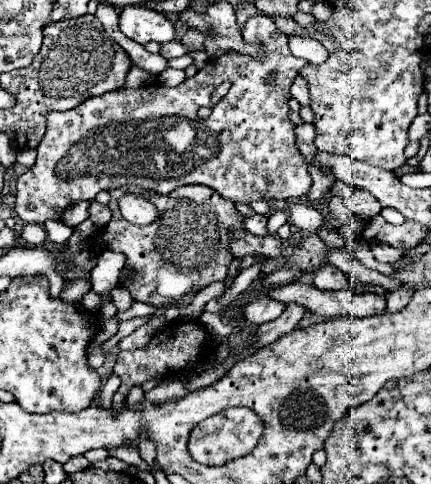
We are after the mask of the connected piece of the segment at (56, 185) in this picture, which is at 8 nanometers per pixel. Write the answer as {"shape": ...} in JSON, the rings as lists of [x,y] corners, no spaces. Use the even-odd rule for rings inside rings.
{"shape":[[[252,16],[246,20],[242,32],[244,40],[264,44],[264,60],[252,60],[238,52],[226,52],[220,58],[210,58],[196,76],[186,78],[174,88],[160,82],[144,84],[138,88],[114,90],[104,96],[96,96],[66,112],[48,112],[46,134],[36,148],[36,164],[16,180],[16,216],[34,224],[44,224],[50,218],[60,220],[60,212],[64,208],[80,200],[94,200],[102,190],[132,184],[138,188],[148,188],[160,196],[170,194],[178,186],[202,184],[240,204],[252,204],[260,198],[290,200],[304,196],[312,186],[312,178],[296,146],[296,124],[292,124],[288,116],[288,100],[294,78],[310,62],[292,56],[288,48],[288,36],[276,28],[270,16]],[[274,70],[278,72],[278,78],[276,84],[270,86],[266,78],[268,72]],[[224,82],[230,82],[230,90],[220,102],[214,104],[212,94]],[[200,106],[212,106],[210,118],[202,122],[196,116]]]}

